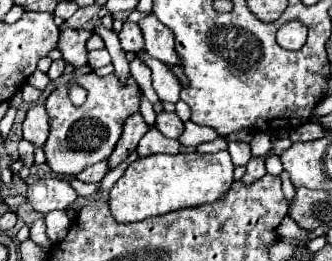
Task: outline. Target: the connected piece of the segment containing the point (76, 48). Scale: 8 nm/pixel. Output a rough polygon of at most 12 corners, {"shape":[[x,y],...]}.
{"shape":[[59,27],[59,51],[75,69],[87,63],[91,31]]}

